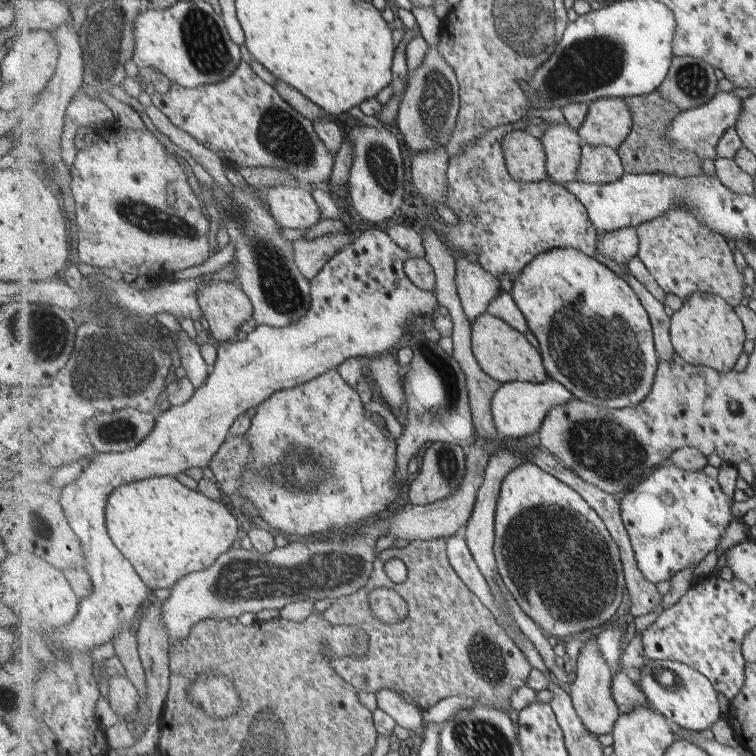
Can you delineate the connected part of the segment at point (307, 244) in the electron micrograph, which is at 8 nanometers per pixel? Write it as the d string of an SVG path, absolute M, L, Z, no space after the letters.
M344 232L330 239L321 236L316 239L298 240L294 246L298 267L309 280L313 280L331 258L347 244L349 242Z

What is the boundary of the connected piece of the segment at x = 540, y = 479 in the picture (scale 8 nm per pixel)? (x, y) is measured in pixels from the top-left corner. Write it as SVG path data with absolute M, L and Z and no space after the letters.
M524 462L514 471L511 471L503 481L502 491L499 495L496 508L496 541L494 542L496 559L498 560L498 570L501 578L506 583L506 587L514 594L517 602L523 607L537 624L540 624L549 634L559 638L567 638L571 634L584 634L586 630L598 631L603 622L609 622L619 610L619 606L625 601L626 574L624 573L624 564L619 545L607 528L606 521L599 516L599 513L577 492L571 485L565 481L559 480L550 472L542 469L533 462Z

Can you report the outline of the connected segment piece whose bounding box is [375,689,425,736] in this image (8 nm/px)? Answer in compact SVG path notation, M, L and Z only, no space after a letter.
M383 689L375 694L377 706L390 714L399 725L415 735L423 735L423 714L417 704L413 706L403 696L391 689Z

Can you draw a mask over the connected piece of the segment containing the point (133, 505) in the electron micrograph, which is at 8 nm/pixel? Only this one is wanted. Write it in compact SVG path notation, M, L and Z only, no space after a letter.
M174 476L153 477L145 480L140 480L134 483L127 483L115 490L110 496L106 506L106 523L109 534L117 545L118 549L135 565L139 576L147 583L150 588L173 588L178 580L191 573L196 573L215 564L215 561L229 551L233 546L237 545L239 536L239 524L235 520L235 516L231 514L231 510L225 506L224 501L216 501L208 496L205 496L201 491L191 490L185 484L181 484Z

